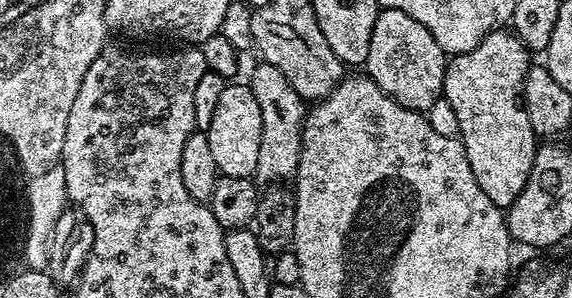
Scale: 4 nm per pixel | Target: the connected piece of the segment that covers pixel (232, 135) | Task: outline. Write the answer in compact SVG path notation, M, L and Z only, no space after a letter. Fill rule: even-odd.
M229 84L225 92L221 92L213 120L209 120L209 128L205 133L209 148L213 151L213 160L217 160L217 168L222 177L255 178L257 155L261 153L261 108L250 85Z

